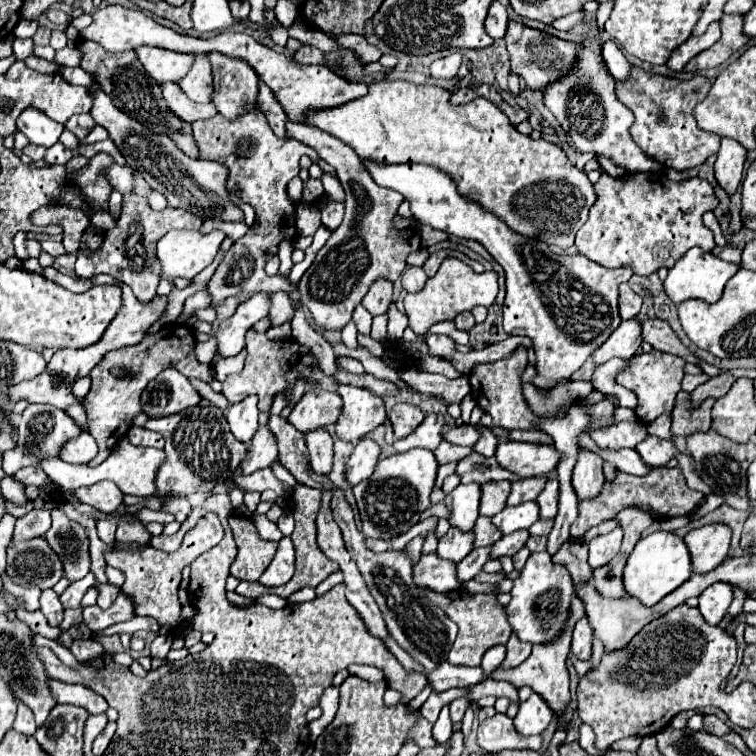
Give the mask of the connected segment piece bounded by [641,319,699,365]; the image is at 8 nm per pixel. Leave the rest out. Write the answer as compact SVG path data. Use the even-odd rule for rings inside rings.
M645 319L645 321L641 321L641 337L643 337L643 341L647 341L657 351L673 353L673 355L679 355L681 359L685 359L687 363L699 365L699 357L695 357L679 341L679 337L673 333L673 329L669 327L667 321L661 321L661 319Z

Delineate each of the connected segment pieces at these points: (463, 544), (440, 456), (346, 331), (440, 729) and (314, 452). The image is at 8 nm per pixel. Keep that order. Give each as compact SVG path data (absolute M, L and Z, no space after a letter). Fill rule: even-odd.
M449 529L449 533L439 539L437 555L441 559L459 563L471 549L473 549L473 531L461 533L461 531L451 531Z
M443 441L435 451L433 451L433 455L435 455L435 459L437 459L437 463L449 463L449 461L459 461L459 459L463 459L467 453L471 453L473 451L473 447L459 447L459 445L451 445L451 443L447 443L447 441Z
M349 322L341 330L342 341L351 348L361 348L357 342L358 331L354 323Z
M449 703L446 704L440 711L439 717L433 725L432 735L439 743L445 743L452 734L453 723L450 718Z
M325 429L311 431L311 435L305 435L305 443L311 451L311 469L319 475L331 473L331 461L333 461L333 439Z

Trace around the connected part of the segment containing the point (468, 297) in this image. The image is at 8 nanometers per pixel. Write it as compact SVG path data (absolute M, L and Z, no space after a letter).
M449 257L447 261L441 263L437 275L427 279L425 289L415 295L407 293L403 303L405 303L405 313L409 317L409 327L415 331L415 335L425 335L431 325L439 321L455 319L459 313L471 311L475 305L489 307L495 301L495 297L497 297L497 273L495 271L485 271L477 275L463 261Z

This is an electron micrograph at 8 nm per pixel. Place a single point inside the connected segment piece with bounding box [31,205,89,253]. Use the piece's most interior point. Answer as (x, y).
(74, 222)

